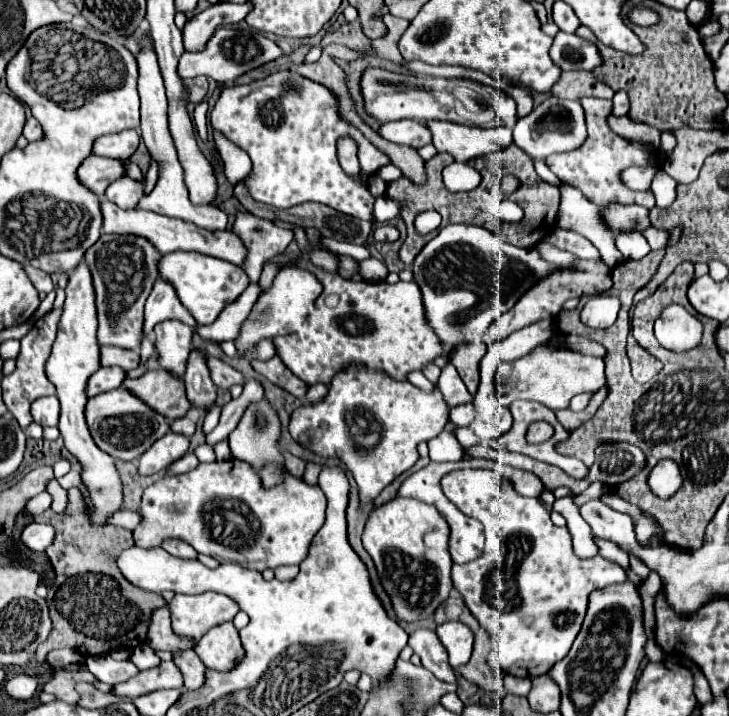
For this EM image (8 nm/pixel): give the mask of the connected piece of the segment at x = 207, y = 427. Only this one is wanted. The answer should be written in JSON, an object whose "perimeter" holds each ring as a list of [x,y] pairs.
{"perimeter":[[[213,406],[207,416],[205,416],[205,422],[203,422],[203,430],[205,434],[209,434],[215,426],[217,426],[217,420],[219,420],[219,414],[221,414],[221,406]]]}

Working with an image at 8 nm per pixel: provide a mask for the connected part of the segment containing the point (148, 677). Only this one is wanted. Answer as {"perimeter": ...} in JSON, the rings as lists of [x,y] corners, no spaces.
{"perimeter":[[[161,662],[159,666],[143,670],[135,678],[113,686],[113,694],[137,698],[137,696],[143,696],[143,694],[149,694],[149,692],[155,692],[155,690],[181,688],[181,686],[183,686],[181,670],[173,662],[169,662],[169,664]]]}

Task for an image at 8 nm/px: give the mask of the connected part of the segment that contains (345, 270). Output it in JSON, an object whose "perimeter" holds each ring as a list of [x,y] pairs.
{"perimeter":[[[339,256],[341,258],[341,266],[339,266],[339,274],[343,278],[351,278],[353,274],[359,272],[359,262],[353,260],[353,258],[347,258],[347,256]]]}

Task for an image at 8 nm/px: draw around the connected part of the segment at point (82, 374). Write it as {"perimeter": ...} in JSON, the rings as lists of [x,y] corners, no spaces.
{"perimeter":[[[81,262],[69,278],[69,284],[65,288],[67,300],[63,306],[63,316],[59,322],[57,340],[53,344],[53,352],[45,364],[47,378],[55,384],[57,396],[61,402],[61,418],[59,418],[59,430],[65,440],[65,448],[81,462],[83,466],[83,482],[91,496],[91,506],[95,508],[93,520],[95,524],[105,524],[105,518],[121,508],[123,496],[121,496],[121,480],[113,466],[113,458],[99,450],[93,442],[87,422],[85,422],[85,404],[87,404],[87,380],[91,374],[95,374],[101,368],[99,362],[99,342],[97,342],[97,310],[95,310],[95,290],[91,282],[91,274],[85,262]]]}

